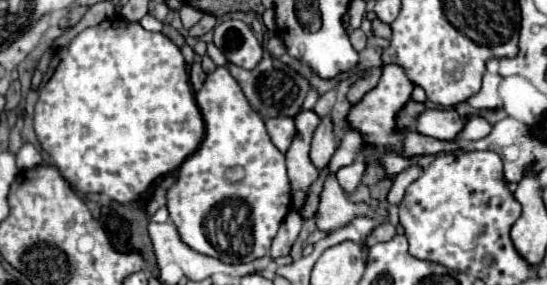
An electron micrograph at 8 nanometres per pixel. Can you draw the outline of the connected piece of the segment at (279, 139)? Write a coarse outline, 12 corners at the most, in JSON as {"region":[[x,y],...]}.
{"region":[[293,118],[265,120],[271,142],[285,154],[295,138]]}

